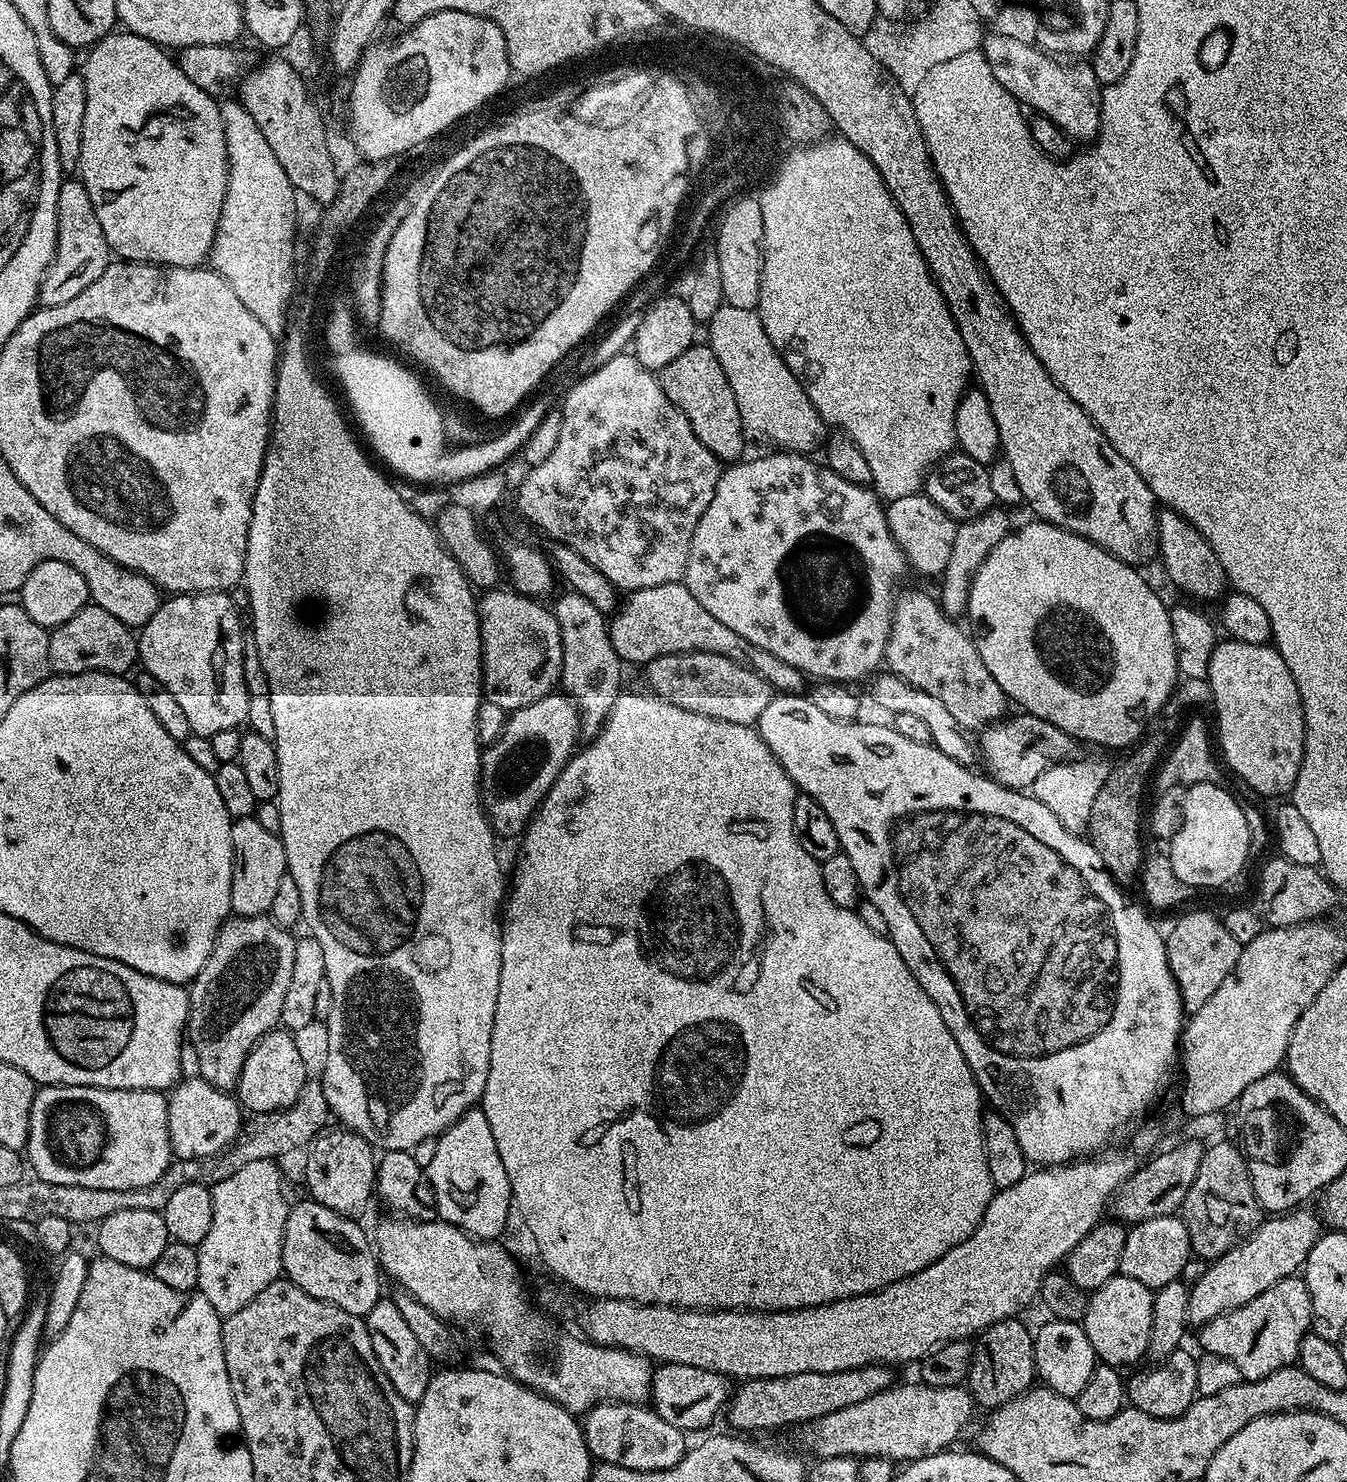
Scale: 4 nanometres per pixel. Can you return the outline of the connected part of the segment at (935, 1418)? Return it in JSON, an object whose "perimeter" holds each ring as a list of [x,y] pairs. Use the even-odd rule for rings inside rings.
{"perimeter":[[[897,1383],[854,1406],[846,1406],[834,1414],[807,1425],[804,1440],[817,1457],[877,1456],[893,1462],[911,1462],[951,1449],[952,1444],[968,1428],[974,1401],[967,1387],[931,1388],[929,1384]]]}

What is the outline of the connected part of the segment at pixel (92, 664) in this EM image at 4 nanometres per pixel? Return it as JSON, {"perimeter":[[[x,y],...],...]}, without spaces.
{"perimeter":[[[94,603],[85,604],[74,618],[66,618],[48,637],[50,646],[50,669],[61,676],[77,676],[83,672],[127,673],[127,668],[137,663],[138,636],[129,625],[124,624],[110,610]]]}

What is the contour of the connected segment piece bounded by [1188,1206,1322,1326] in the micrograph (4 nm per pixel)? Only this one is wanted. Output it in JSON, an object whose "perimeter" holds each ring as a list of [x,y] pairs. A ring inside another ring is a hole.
{"perimeter":[[[1301,1206],[1291,1212],[1273,1215],[1265,1219],[1239,1244],[1236,1244],[1226,1254],[1222,1254],[1217,1260],[1211,1261],[1208,1268],[1196,1280],[1196,1285],[1191,1285],[1188,1294],[1188,1322],[1192,1326],[1203,1326],[1214,1318],[1218,1318],[1223,1312],[1234,1310],[1270,1290],[1278,1282],[1282,1282],[1288,1276],[1295,1276],[1301,1271],[1314,1246],[1314,1242],[1322,1235],[1322,1220],[1315,1211],[1307,1212],[1307,1207]]]}

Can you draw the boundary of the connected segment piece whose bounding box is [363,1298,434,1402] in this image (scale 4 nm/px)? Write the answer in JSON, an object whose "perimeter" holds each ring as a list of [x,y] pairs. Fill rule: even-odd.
{"perimeter":[[[382,1298],[374,1302],[374,1310],[370,1310],[370,1314],[363,1317],[363,1321],[370,1334],[370,1346],[374,1346],[374,1354],[386,1378],[390,1378],[390,1386],[394,1386],[394,1390],[398,1390],[402,1398],[419,1402],[422,1394],[426,1394],[426,1386],[430,1386],[432,1381],[434,1363],[418,1342],[417,1335],[410,1330],[409,1323],[402,1318],[394,1300]]]}

